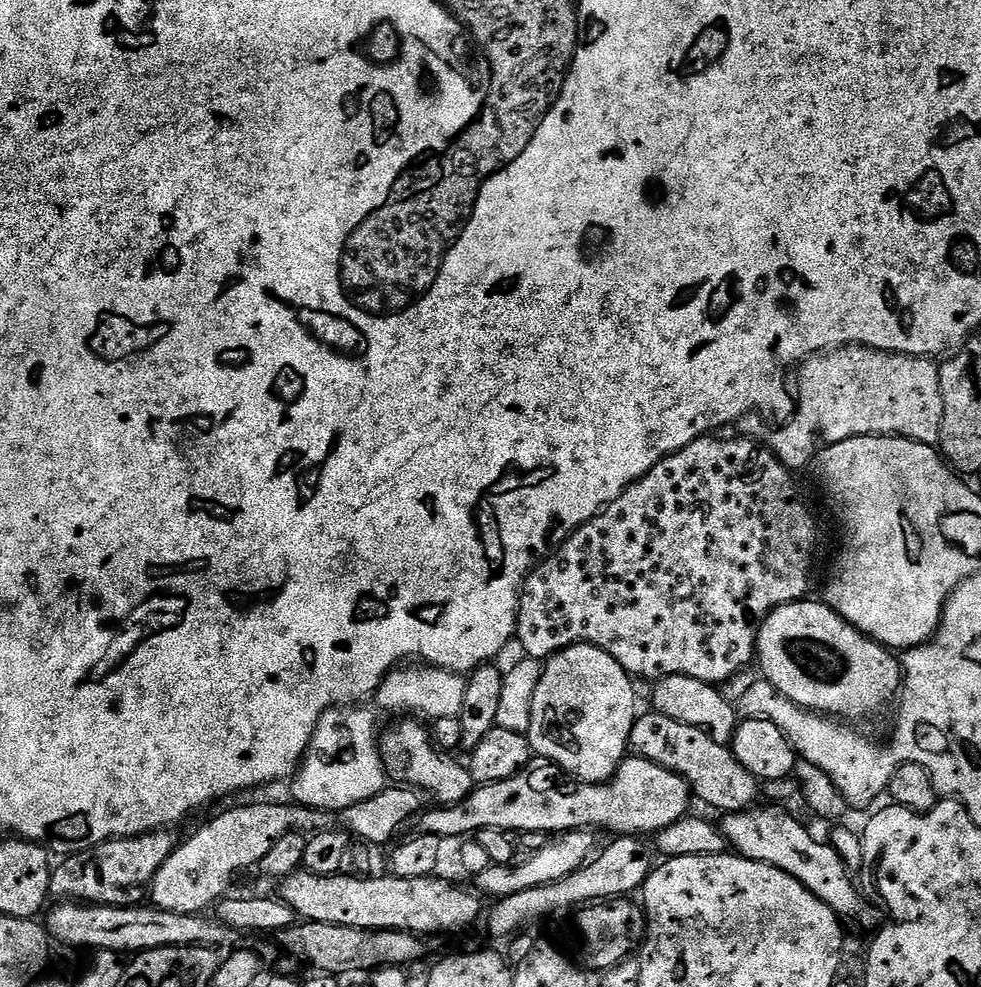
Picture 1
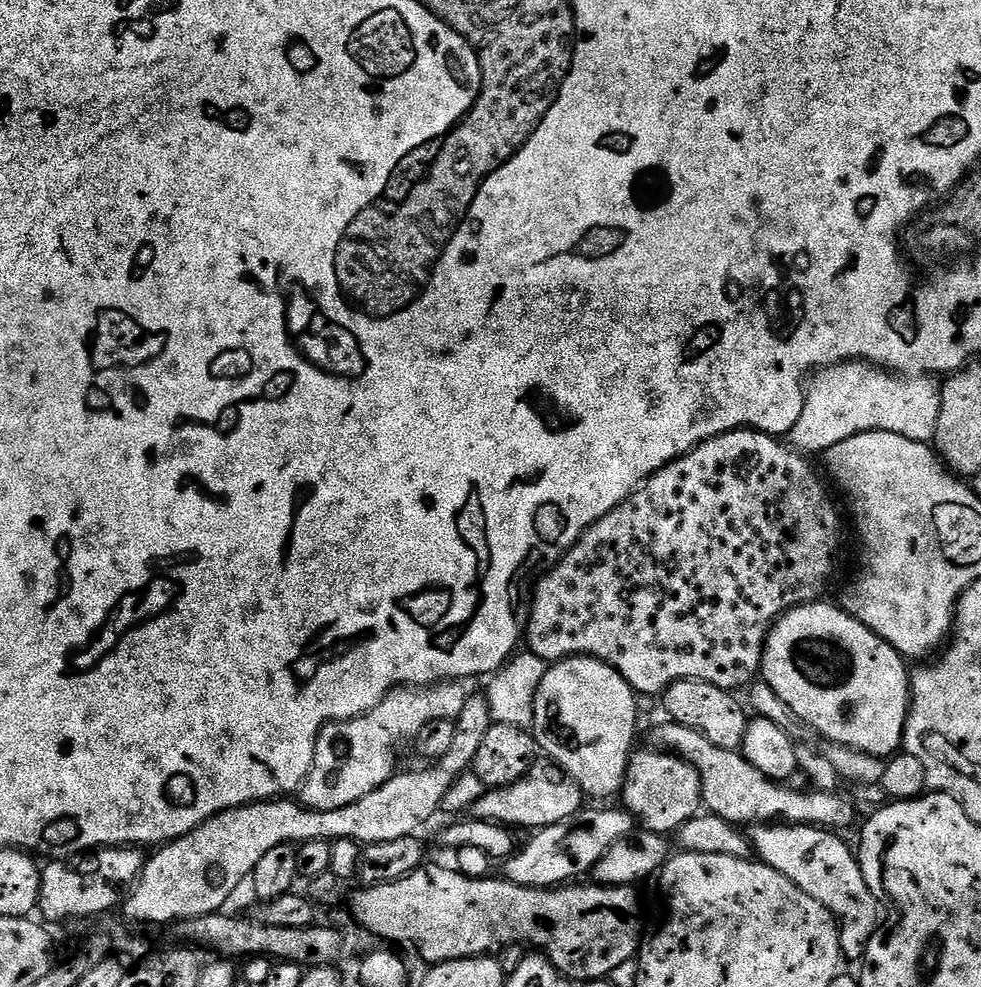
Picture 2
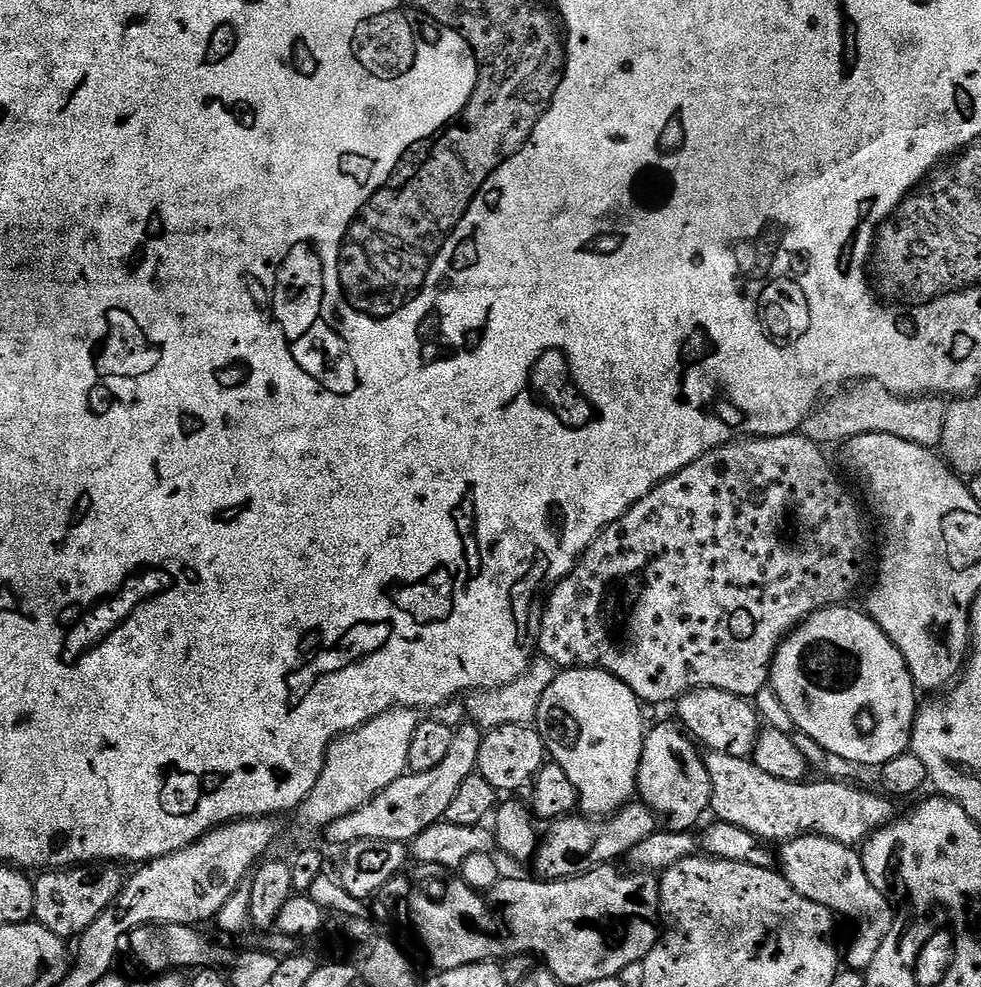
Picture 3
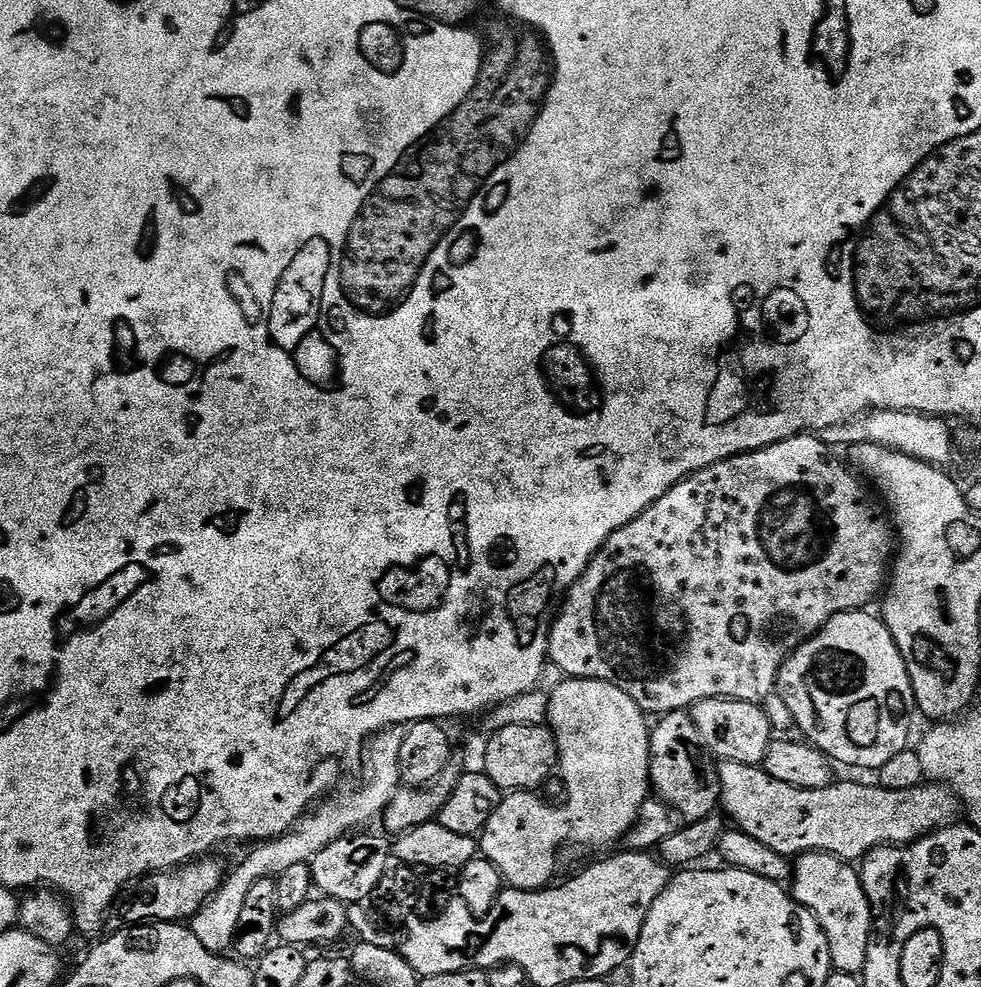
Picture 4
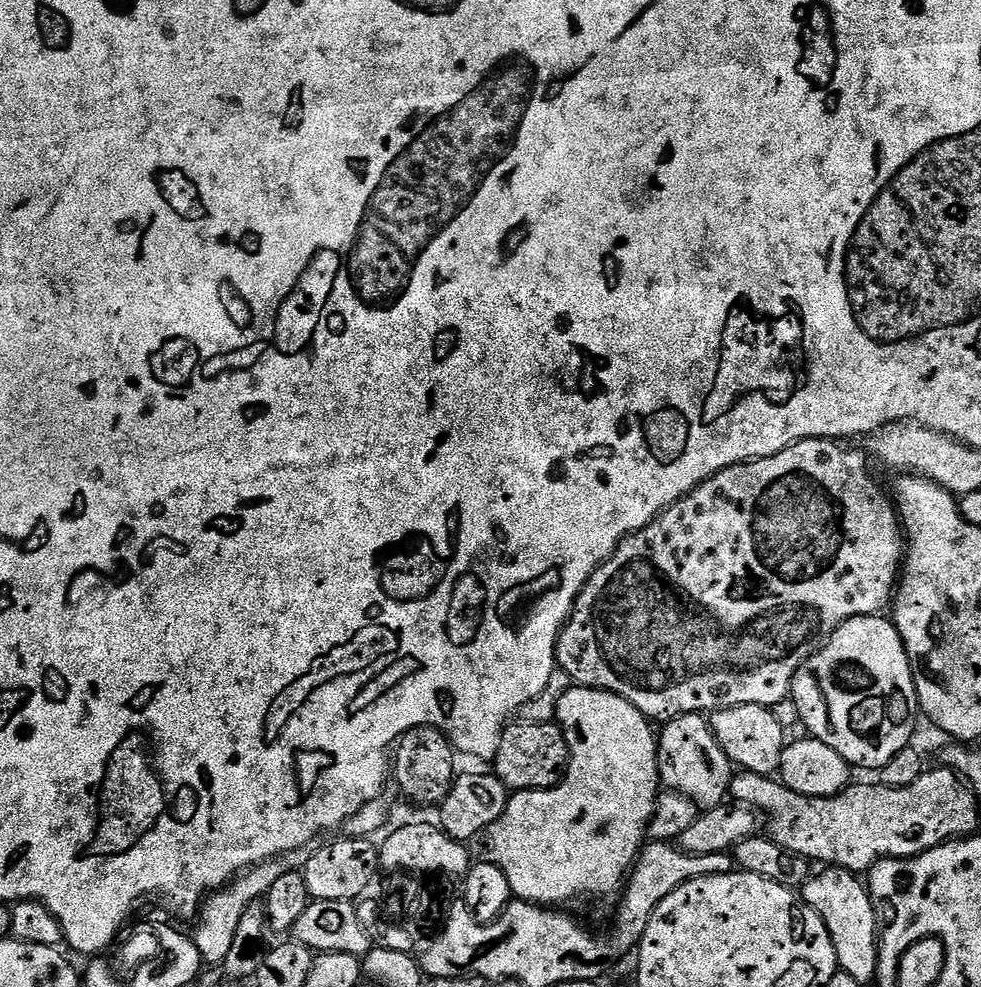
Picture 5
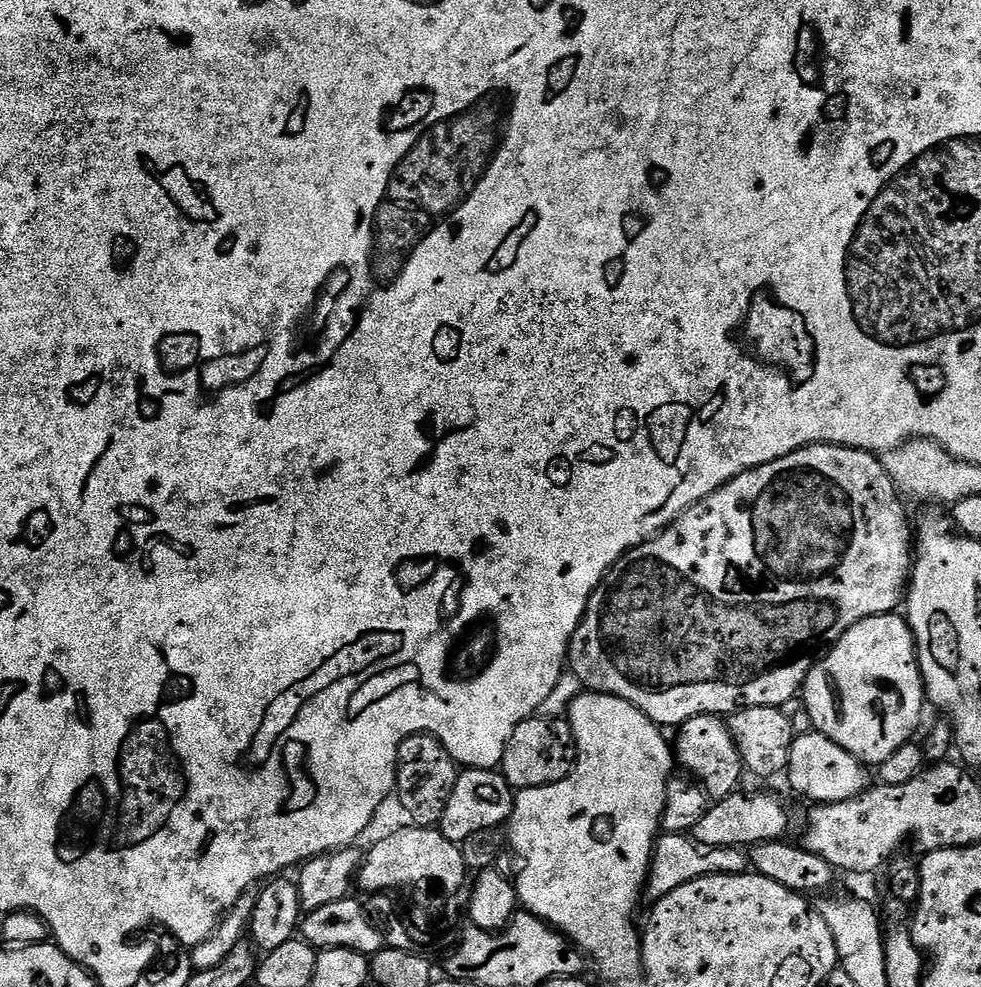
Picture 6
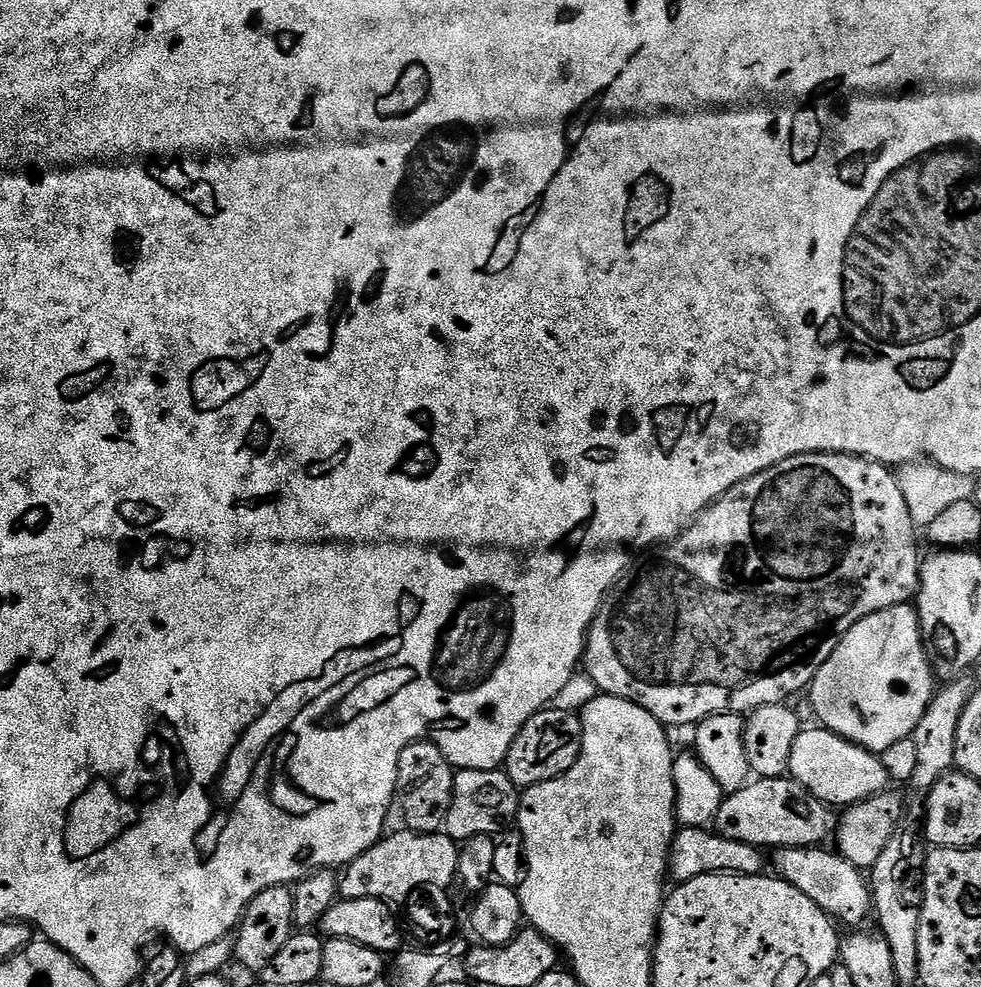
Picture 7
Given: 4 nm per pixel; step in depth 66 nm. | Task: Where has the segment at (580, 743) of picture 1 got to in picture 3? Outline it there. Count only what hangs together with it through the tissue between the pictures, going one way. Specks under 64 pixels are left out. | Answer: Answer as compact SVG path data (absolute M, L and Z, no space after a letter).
M601 668L557 671L554 682L550 682L546 694L542 694L542 706L538 706L534 727L540 731L547 755L562 766L566 778L570 778L579 811L589 818L611 818L627 804L633 803L637 795L636 779L646 735L646 723L640 708L642 701L632 693L630 686Z

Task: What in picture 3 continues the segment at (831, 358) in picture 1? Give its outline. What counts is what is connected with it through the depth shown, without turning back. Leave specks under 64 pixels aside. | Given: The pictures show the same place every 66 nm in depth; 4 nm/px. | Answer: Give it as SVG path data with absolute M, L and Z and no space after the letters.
M856 386L833 395L831 399L823 406L817 407L805 420L802 429L803 435L821 446L836 443L839 445L845 440L852 440L855 436L871 432L890 434L906 442L927 445L928 436L938 438L944 429L946 404L940 398L905 398L887 392L879 386Z

